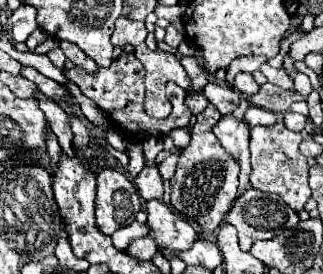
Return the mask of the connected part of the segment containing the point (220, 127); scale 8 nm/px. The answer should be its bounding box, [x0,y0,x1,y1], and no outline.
[214,112,252,194]

